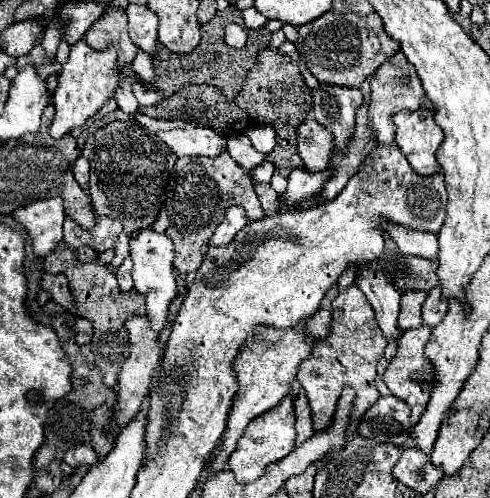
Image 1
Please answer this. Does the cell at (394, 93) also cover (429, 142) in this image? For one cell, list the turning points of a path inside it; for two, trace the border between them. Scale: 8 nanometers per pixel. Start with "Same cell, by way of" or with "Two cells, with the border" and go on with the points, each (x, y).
Two cells, with the border (394, 143), (396, 134), (396, 124), (394, 123), (393, 116), (397, 112), (403, 110), (413, 111), (419, 109), (424, 105)

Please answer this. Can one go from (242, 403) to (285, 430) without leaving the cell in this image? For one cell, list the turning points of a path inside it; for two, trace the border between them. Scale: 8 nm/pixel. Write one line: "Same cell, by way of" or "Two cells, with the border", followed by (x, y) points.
Two cells, with the border (242, 436), (247, 424), (251, 420), (259, 417), (259, 414), (267, 413), (267, 410), (271, 410), (273, 406), (278, 406), (284, 397)

